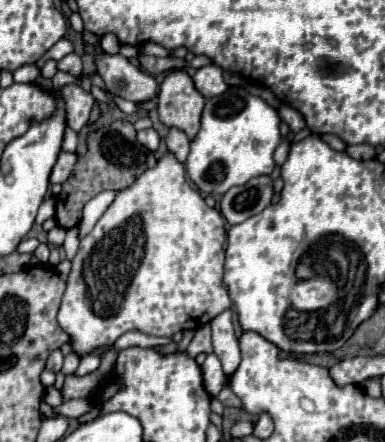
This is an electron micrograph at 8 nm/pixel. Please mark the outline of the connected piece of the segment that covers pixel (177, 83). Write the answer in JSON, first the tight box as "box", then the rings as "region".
{"box":[157,70,205,140],"region":[[[181,70],[167,74],[157,98],[159,120],[167,128],[179,128],[189,140],[195,140],[201,126],[205,98],[195,90],[191,76]]]}

